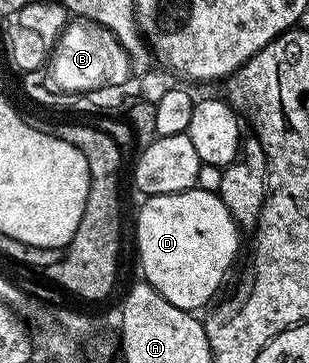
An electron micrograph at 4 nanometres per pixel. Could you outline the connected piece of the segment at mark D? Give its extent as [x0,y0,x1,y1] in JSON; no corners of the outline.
[136,189,241,312]

